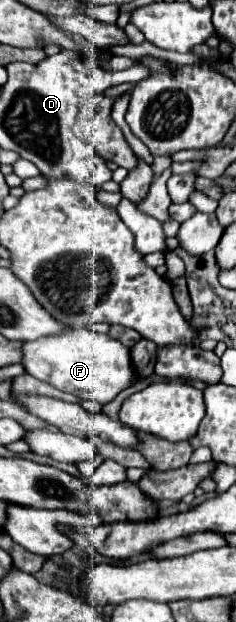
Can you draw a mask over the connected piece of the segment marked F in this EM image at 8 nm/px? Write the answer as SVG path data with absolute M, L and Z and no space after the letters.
M67 328L57 336L43 336L23 342L23 368L37 380L49 382L57 390L75 394L81 400L95 400L99 404L111 402L121 390L135 384L135 372L129 350L91 328Z

